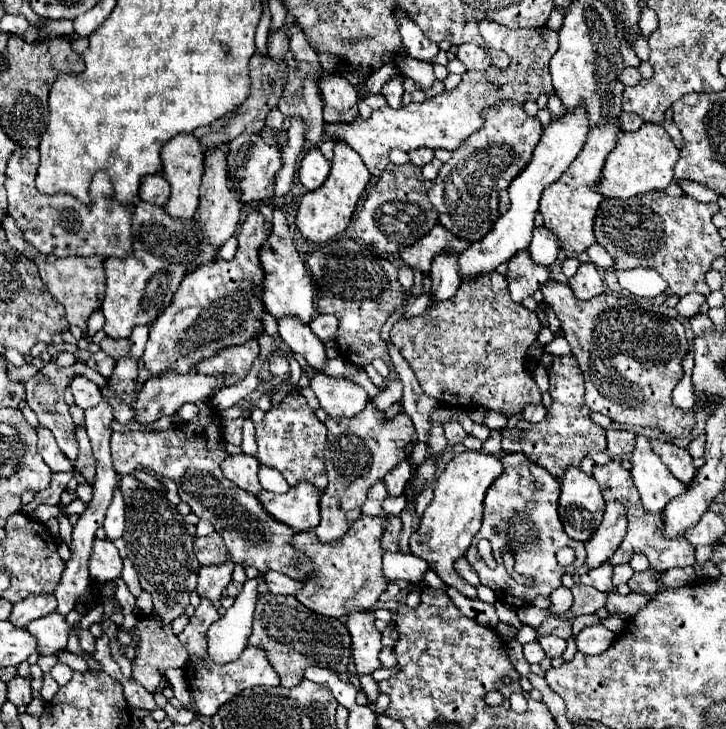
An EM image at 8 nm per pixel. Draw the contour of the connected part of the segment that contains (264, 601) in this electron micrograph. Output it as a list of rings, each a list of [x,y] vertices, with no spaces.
[[[266,593],[258,597],[254,611],[254,629],[248,645],[260,647],[270,665],[280,675],[282,687],[294,687],[302,681],[302,673],[310,665],[326,667],[332,671],[346,671],[350,661],[350,633],[338,619],[316,615],[298,603],[296,597]]]

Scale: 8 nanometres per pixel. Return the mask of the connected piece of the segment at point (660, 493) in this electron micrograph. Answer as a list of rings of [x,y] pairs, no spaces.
[[[648,435],[636,439],[632,465],[632,479],[646,511],[662,511],[670,499],[686,491],[686,487],[668,471],[668,467],[664,467],[660,457],[652,451]]]

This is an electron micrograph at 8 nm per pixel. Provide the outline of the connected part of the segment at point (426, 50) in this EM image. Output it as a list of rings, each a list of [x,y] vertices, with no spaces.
[[[396,13],[396,19],[400,23],[400,35],[402,35],[402,43],[408,51],[410,57],[420,59],[420,61],[432,61],[432,57],[438,53],[438,45],[432,43],[422,31],[420,27],[416,27],[416,23],[412,23],[412,19],[408,19],[408,15],[404,13]]]

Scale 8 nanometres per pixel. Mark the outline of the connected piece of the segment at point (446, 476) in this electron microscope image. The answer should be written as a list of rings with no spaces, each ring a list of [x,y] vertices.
[[[464,451],[454,455],[454,459],[446,465],[444,473],[434,483],[434,499],[426,507],[420,527],[412,533],[410,553],[424,559],[428,567],[448,585],[456,587],[462,595],[476,599],[476,587],[464,581],[454,571],[454,561],[464,557],[472,537],[478,533],[482,525],[482,503],[488,487],[500,475],[502,463],[494,455],[486,455],[480,451]]]

